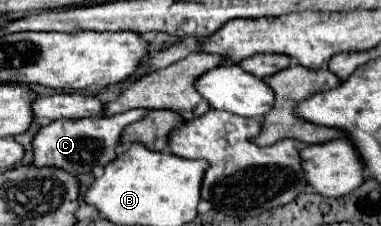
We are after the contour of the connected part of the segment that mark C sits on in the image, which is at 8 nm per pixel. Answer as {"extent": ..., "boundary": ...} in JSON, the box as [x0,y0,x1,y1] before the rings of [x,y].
{"extent":[32,109,146,175],"boundary":[[[130,109],[126,113],[118,113],[112,117],[92,117],[78,121],[52,121],[38,129],[32,139],[34,165],[36,167],[58,167],[72,175],[92,173],[98,165],[108,165],[116,153],[114,149],[120,145],[122,129],[146,115],[146,109]]]}

